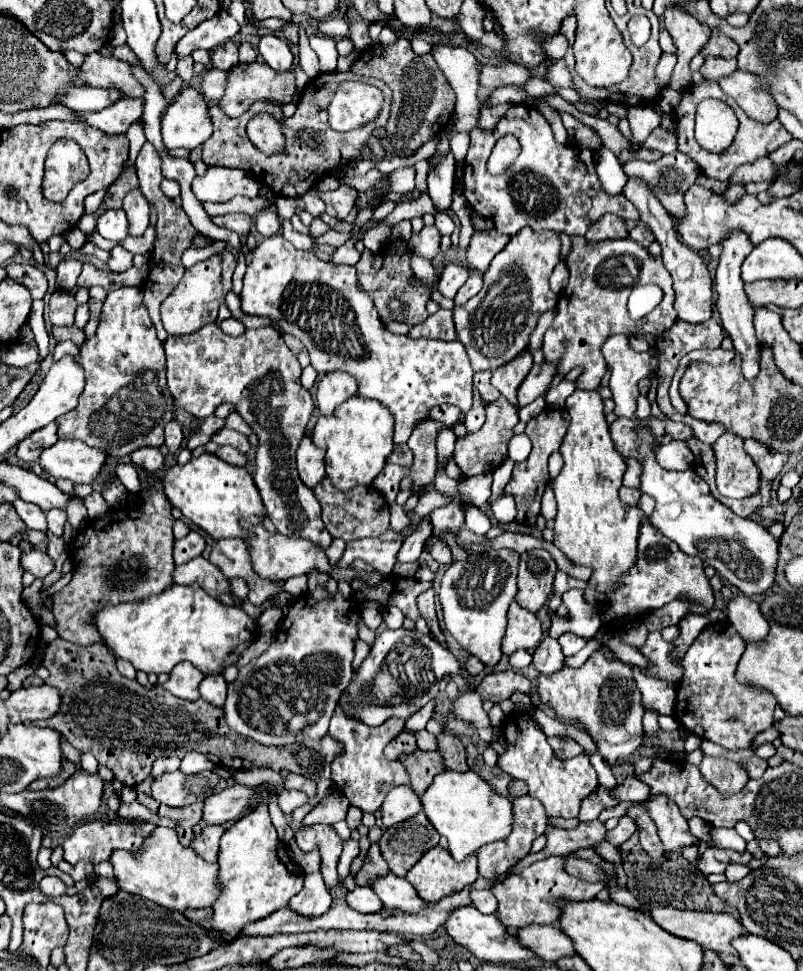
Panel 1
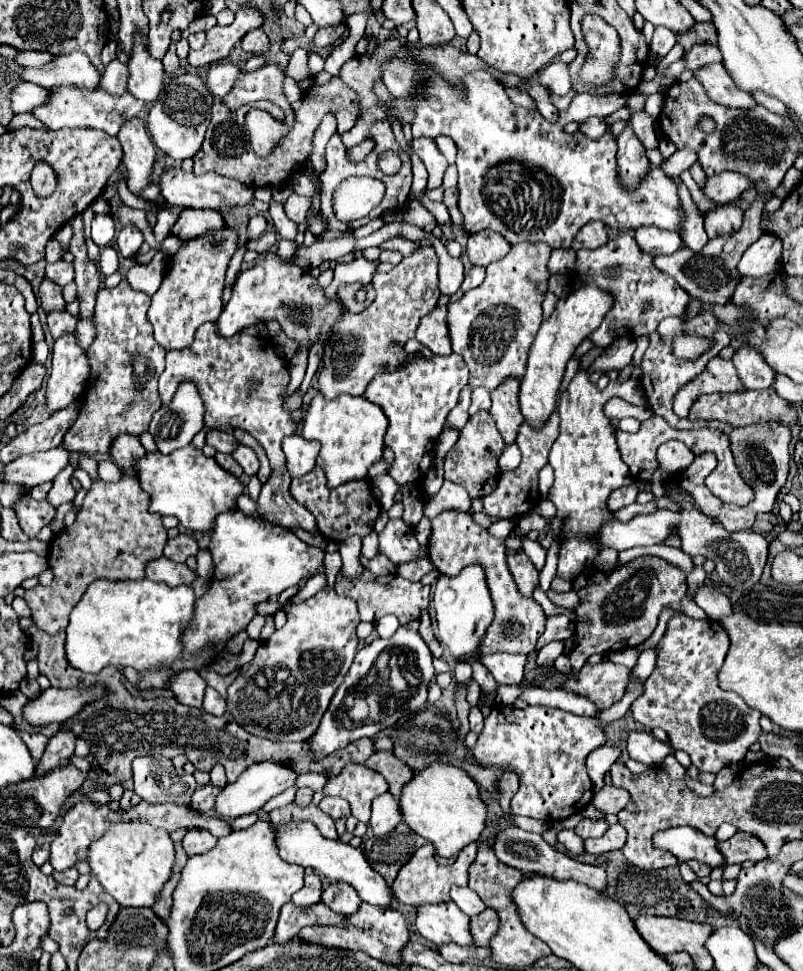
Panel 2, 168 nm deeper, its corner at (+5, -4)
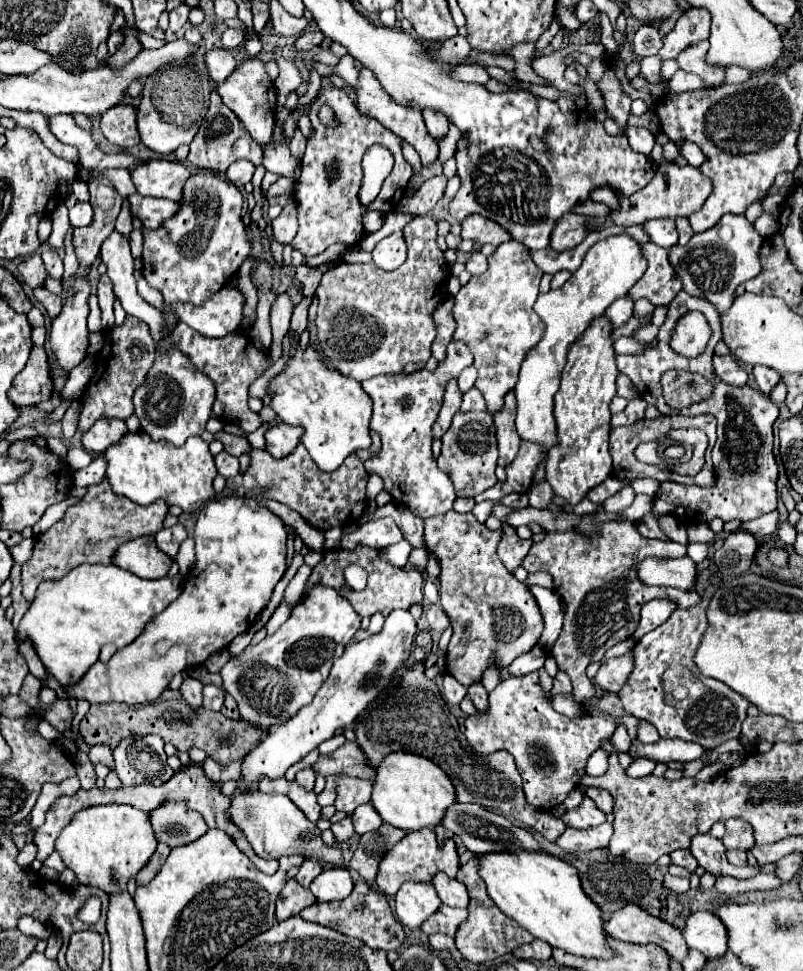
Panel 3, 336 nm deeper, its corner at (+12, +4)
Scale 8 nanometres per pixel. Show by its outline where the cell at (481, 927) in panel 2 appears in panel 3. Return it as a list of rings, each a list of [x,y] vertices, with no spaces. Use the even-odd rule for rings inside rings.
[[[440,906],[422,926],[420,930],[424,934],[434,934],[434,932],[440,932],[440,934],[448,934],[448,936],[454,936],[456,934],[456,928],[462,920],[466,920],[468,916],[468,910],[466,908],[450,908],[450,906]]]

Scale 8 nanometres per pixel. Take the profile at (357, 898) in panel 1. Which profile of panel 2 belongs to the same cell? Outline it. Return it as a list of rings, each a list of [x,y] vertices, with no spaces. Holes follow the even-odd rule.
[[[333,882],[323,894],[321,894],[321,900],[331,908],[335,910],[337,914],[343,914],[343,916],[351,916],[359,910],[361,906],[361,898],[357,896],[355,888],[351,888],[349,884],[345,882]]]

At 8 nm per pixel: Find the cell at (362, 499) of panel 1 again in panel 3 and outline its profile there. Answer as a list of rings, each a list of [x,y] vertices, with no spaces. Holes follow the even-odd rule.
[[[298,444],[296,450],[292,450],[288,456],[276,460],[266,450],[252,450],[250,452],[252,464],[244,472],[244,492],[246,498],[266,498],[276,500],[292,510],[296,510],[310,526],[316,530],[330,530],[340,524],[354,524],[364,512],[366,512],[366,480],[368,472],[364,468],[364,462],[352,454],[348,456],[340,468],[334,472],[320,470],[314,460],[310,458],[304,444]]]

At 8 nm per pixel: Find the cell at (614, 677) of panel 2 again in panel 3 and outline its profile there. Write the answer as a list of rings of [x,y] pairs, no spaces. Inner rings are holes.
[[[632,650],[626,652],[624,656],[606,660],[600,666],[596,680],[604,692],[618,692],[624,686],[624,682],[628,680],[630,672],[632,672]]]

